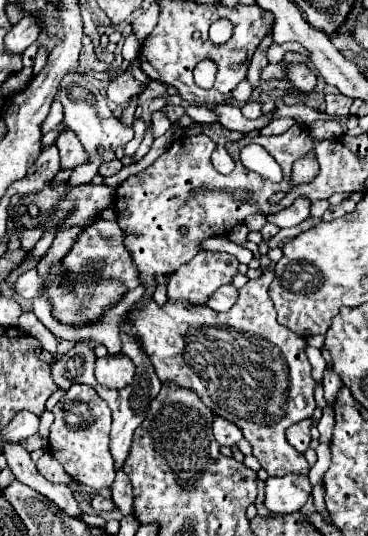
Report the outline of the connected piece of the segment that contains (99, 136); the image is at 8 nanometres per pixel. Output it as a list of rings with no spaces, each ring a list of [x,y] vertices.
[[[78,72],[66,74],[66,78],[62,78],[62,82],[60,82],[58,100],[64,106],[64,124],[78,136],[80,144],[84,146],[84,150],[88,154],[88,160],[74,168],[74,172],[70,176],[70,184],[90,182],[98,174],[100,164],[104,162],[102,154],[98,152],[98,146],[104,146],[106,150],[116,152],[118,146],[126,146],[134,138],[134,130],[132,130],[132,126],[124,124],[118,116],[112,114],[112,110],[108,108],[106,96],[102,96],[100,88],[96,88],[92,84],[92,80],[84,74],[78,74]]]

